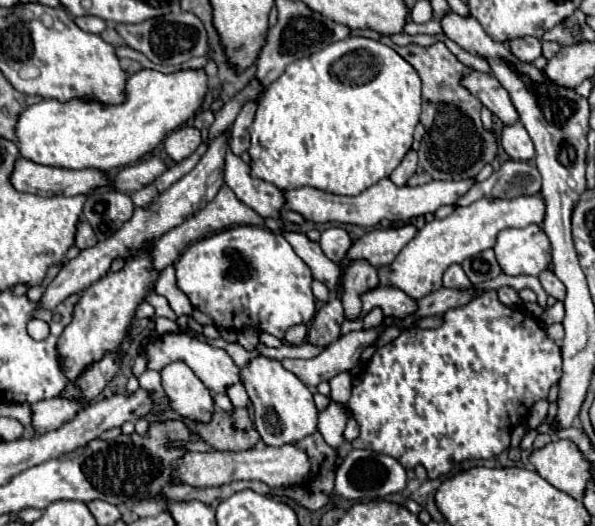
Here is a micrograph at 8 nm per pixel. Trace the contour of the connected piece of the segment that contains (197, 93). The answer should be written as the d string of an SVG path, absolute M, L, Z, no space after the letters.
M140 70L128 78L128 100L118 106L84 102L78 98L66 104L58 100L40 100L28 106L18 118L16 138L20 156L42 166L66 170L110 170L130 166L196 114L208 90L206 80L208 76L204 70L176 74Z

